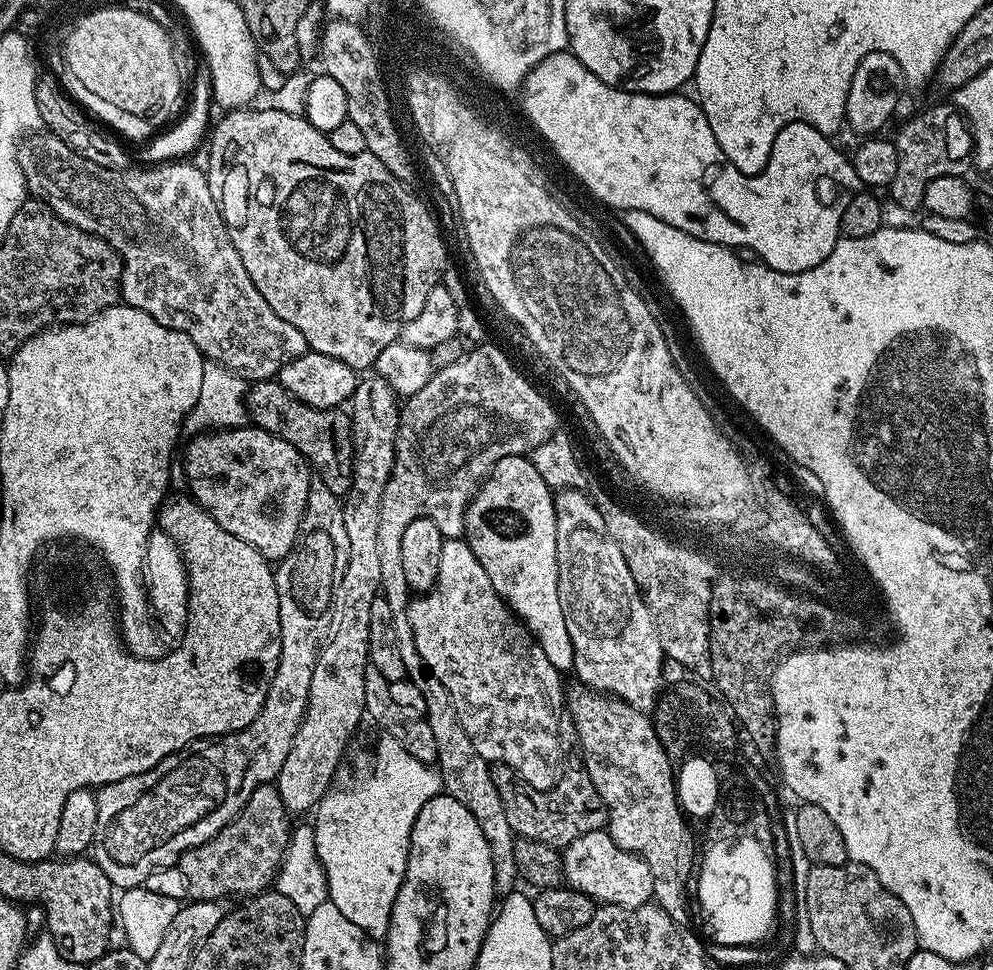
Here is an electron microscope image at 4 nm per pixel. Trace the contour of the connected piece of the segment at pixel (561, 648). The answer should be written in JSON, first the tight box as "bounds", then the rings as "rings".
{"bounds":[463,455,574,674],"rings":[[[527,455],[507,456],[492,467],[490,475],[476,489],[476,495],[468,501],[468,513],[464,519],[463,539],[467,540],[474,558],[482,562],[482,570],[490,574],[494,590],[505,604],[516,613],[532,637],[542,646],[542,654],[562,674],[573,671],[574,646],[566,631],[566,618],[562,614],[562,602],[558,594],[558,558],[556,557],[556,511],[553,489],[543,481]]]}

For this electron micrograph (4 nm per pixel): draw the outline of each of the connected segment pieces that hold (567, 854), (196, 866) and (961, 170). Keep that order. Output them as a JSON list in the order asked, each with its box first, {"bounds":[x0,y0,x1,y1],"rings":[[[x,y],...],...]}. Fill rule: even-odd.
[{"bounds":[563,830,653,908],"rings":[[[607,830],[574,838],[563,849],[564,880],[567,887],[586,894],[601,905],[617,904],[623,908],[640,908],[653,899],[652,871],[641,856],[622,850]]]},{"bounds":[178,783,290,901],"rings":[[[275,783],[259,784],[243,810],[214,838],[180,855],[178,867],[186,874],[192,900],[223,901],[223,896],[251,898],[275,881],[290,839],[290,813]]]},{"bounds":[890,103,974,208],"rings":[[[955,103],[936,104],[925,112],[917,111],[911,118],[905,119],[900,128],[900,133],[894,136],[898,150],[898,174],[894,174],[894,182],[890,185],[892,200],[900,208],[920,208],[924,202],[924,191],[934,178],[943,176],[964,176],[967,168],[974,164],[974,145],[972,130],[964,115]]]}]

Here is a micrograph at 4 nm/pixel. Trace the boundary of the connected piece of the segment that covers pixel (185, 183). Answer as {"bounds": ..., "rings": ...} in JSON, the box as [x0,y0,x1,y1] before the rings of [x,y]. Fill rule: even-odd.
{"bounds":[19,135,309,382],"rings":[[[43,135],[37,140],[25,139],[19,145],[28,191],[47,202],[66,223],[101,236],[119,254],[124,263],[120,279],[123,303],[150,314],[167,328],[185,332],[209,361],[222,364],[252,382],[273,379],[284,364],[309,351],[306,338],[290,322],[282,322],[266,306],[266,298],[258,294],[258,286],[250,282],[250,274],[246,274],[246,266],[242,266],[242,258],[238,258],[238,250],[230,242],[228,227],[220,217],[203,167],[192,162],[169,162],[104,169],[86,157],[76,160],[76,154],[72,156],[75,150],[68,152],[71,146],[66,142],[56,144],[59,138]]]}

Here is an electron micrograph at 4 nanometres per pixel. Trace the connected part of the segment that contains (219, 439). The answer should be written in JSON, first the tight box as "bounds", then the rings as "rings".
{"bounds":[184,426,313,562],"rings":[[[255,426],[212,430],[207,434],[193,436],[187,442],[189,444],[188,449],[184,452],[184,476],[188,479],[189,489],[187,488],[187,491],[192,499],[198,501],[210,513],[214,518],[214,522],[218,522],[218,526],[222,526],[222,530],[234,534],[234,538],[242,538],[242,542],[250,542],[250,546],[254,546],[254,550],[258,550],[269,562],[279,562],[284,557],[289,556],[296,546],[296,539],[300,536],[300,523],[304,520],[308,490],[313,482],[313,477],[310,475],[310,465],[305,460],[304,455],[298,450],[294,450],[294,446],[290,446],[290,442],[286,442],[282,438],[278,438],[274,434]]]}

